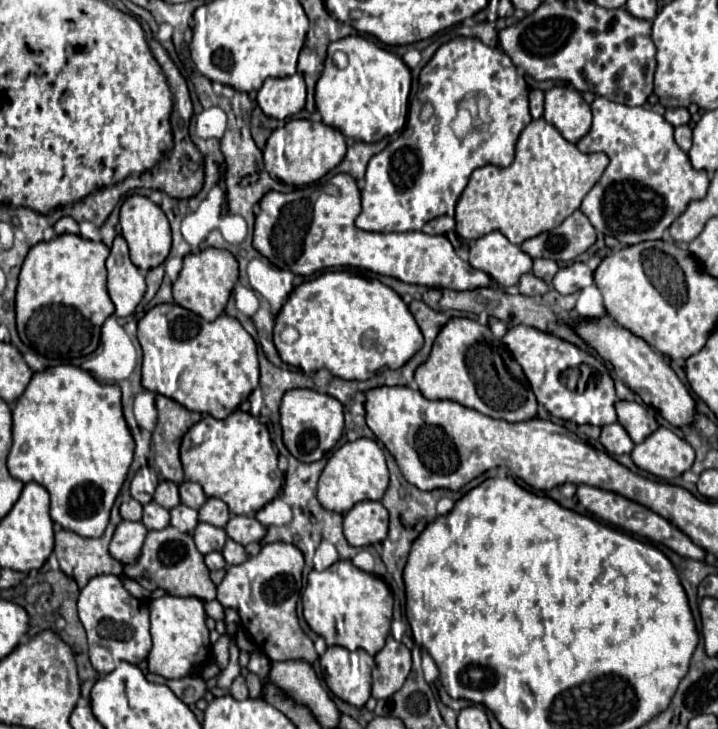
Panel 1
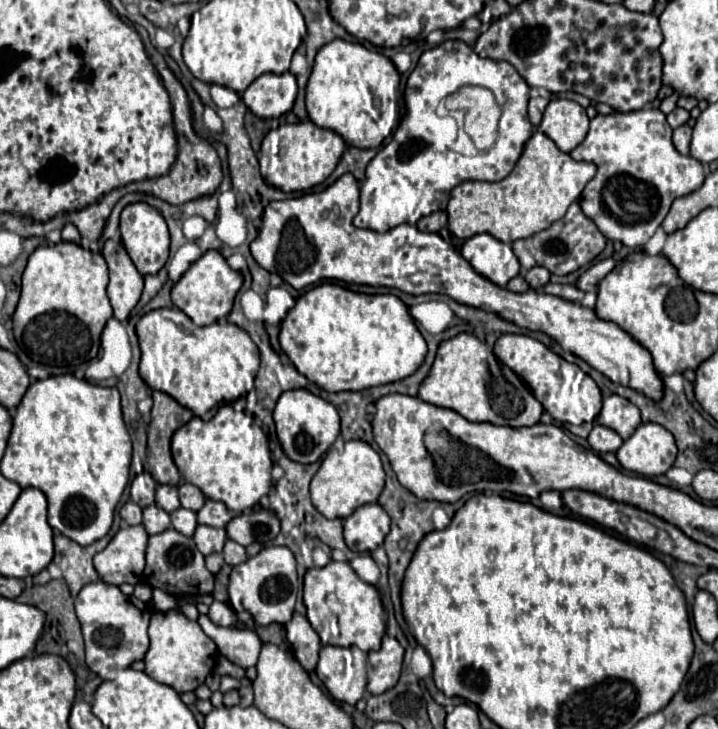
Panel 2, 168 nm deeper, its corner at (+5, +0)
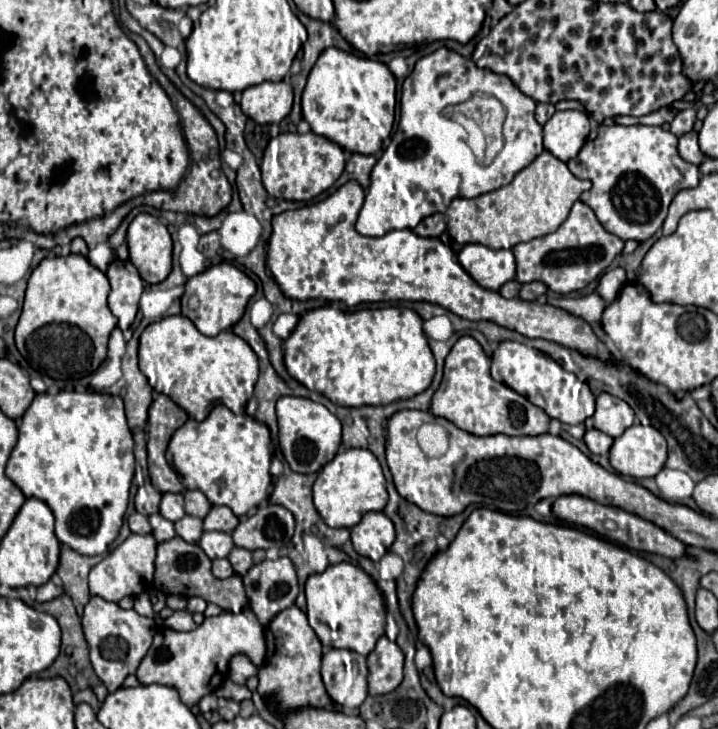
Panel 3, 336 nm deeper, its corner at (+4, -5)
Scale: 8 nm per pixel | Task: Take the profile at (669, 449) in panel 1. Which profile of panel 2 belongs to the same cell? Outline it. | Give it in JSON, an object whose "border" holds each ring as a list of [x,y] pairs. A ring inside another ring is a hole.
{"border":[[[648,422],[640,424],[634,434],[624,440],[616,458],[624,470],[642,476],[658,476],[674,464],[676,452],[674,436],[660,424]]]}

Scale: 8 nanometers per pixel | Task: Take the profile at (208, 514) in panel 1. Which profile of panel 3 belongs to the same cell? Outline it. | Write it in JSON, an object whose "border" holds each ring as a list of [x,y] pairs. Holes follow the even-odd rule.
{"border":[[[211,507],[207,517],[203,519],[203,531],[227,531],[231,533],[237,527],[239,519],[233,515],[229,507]]]}

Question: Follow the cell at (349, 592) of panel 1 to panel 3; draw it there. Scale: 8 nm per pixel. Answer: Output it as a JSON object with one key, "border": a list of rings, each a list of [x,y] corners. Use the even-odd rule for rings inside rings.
{"border":[[[351,563],[329,565],[323,573],[315,573],[305,583],[307,617],[311,629],[325,647],[351,649],[369,655],[377,639],[385,633],[385,603],[377,583]]]}

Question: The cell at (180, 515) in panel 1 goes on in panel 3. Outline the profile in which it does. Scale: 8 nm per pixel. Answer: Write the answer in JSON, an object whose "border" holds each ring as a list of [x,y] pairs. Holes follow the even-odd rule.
{"border":[[[185,515],[183,519],[175,521],[175,531],[179,537],[183,537],[187,543],[197,543],[203,535],[203,519]]]}

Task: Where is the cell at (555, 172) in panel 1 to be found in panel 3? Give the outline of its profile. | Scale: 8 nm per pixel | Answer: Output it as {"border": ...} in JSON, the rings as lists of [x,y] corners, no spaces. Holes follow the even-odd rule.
{"border":[[[543,151],[531,165],[519,171],[509,185],[473,199],[455,197],[445,211],[447,231],[461,245],[481,243],[491,249],[513,249],[521,241],[557,231],[567,219],[573,203],[589,187],[591,181],[577,179],[561,159]]]}

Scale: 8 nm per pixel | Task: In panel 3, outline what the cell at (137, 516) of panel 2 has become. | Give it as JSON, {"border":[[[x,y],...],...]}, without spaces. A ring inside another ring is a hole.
{"border":[[[131,513],[131,515],[129,515],[129,529],[131,529],[133,533],[139,533],[139,535],[151,533],[151,525],[149,525],[149,521],[147,521],[147,515]]]}

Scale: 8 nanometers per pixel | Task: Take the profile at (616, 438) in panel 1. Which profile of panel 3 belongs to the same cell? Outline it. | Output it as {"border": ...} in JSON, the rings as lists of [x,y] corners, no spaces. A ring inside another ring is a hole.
{"border":[[[589,429],[585,433],[585,445],[589,447],[591,453],[595,455],[609,455],[609,449],[611,449],[611,443],[613,443],[613,437],[597,431],[597,429]]]}

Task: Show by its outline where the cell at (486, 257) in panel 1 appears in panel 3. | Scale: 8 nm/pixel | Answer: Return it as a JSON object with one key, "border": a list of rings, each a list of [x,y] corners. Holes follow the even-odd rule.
{"border":[[[471,243],[459,253],[459,263],[481,287],[491,291],[499,291],[507,281],[515,279],[515,257],[507,249]]]}

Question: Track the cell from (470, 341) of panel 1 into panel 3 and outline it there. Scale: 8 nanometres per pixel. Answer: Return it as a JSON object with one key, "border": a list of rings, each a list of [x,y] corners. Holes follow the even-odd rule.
{"border":[[[465,335],[461,337],[445,359],[443,381],[431,399],[431,413],[445,417],[459,429],[473,435],[541,435],[549,429],[549,417],[543,409],[527,401],[527,397],[515,393],[511,387],[495,381],[489,373],[491,359],[481,345]]]}

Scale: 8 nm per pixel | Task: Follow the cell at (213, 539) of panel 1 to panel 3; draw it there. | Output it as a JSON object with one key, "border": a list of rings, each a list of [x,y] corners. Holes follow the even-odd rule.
{"border":[[[205,531],[199,539],[199,547],[205,551],[209,559],[217,559],[217,557],[227,557],[235,545],[233,545],[231,533]]]}

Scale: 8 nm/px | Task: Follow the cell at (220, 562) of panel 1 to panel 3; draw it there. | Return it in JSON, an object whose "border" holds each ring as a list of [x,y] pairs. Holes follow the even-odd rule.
{"border":[[[215,559],[211,571],[213,571],[213,575],[219,577],[219,579],[227,579],[227,577],[231,577],[231,575],[235,573],[233,567],[231,567],[231,563],[229,563],[227,559]]]}

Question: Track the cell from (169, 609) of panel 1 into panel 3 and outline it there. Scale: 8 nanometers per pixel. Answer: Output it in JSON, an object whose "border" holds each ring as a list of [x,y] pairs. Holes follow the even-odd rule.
{"border":[[[251,609],[235,615],[235,613],[221,613],[217,617],[205,617],[205,621],[195,631],[175,631],[175,629],[161,629],[155,639],[153,647],[143,657],[137,677],[143,685],[167,685],[179,691],[181,701],[187,707],[199,703],[199,699],[207,693],[213,693],[227,677],[229,659],[237,653],[249,655],[249,659],[259,667],[265,659],[265,635],[263,627],[259,625],[257,617]]]}

